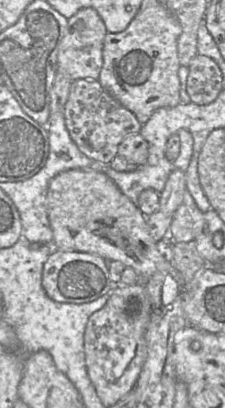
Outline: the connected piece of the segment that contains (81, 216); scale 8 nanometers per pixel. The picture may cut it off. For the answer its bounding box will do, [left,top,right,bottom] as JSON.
[47,169,173,284]

